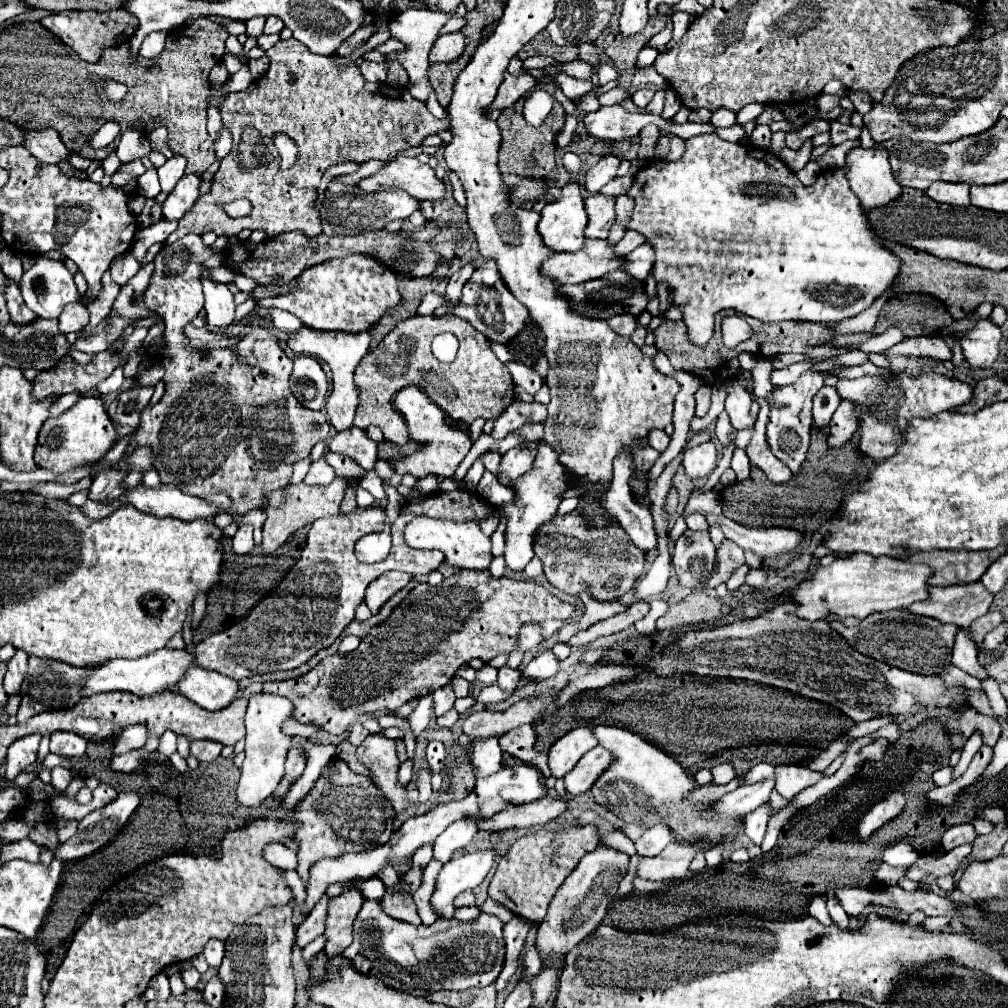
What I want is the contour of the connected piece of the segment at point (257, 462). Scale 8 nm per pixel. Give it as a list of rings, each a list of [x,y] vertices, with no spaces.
[[[189,234],[171,244],[167,254],[185,258],[185,270],[163,272],[161,256],[157,256],[155,272],[145,292],[147,308],[165,320],[163,354],[159,356],[159,364],[165,368],[165,394],[157,404],[143,408],[141,424],[131,436],[125,456],[129,456],[135,448],[149,446],[153,450],[153,468],[159,472],[163,484],[179,486],[185,494],[199,496],[217,508],[225,508],[231,516],[245,516],[263,506],[267,492],[279,490],[289,482],[293,464],[307,458],[311,448],[327,438],[331,426],[323,412],[313,412],[297,404],[297,398],[291,394],[287,384],[293,360],[285,356],[283,348],[267,328],[251,330],[233,348],[219,348],[219,354],[205,354],[191,346],[183,328],[203,308],[199,264],[209,256],[209,252],[201,242],[201,236]]]

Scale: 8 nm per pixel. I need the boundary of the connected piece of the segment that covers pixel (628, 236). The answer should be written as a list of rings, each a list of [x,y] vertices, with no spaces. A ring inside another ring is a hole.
[[[625,232],[625,236],[621,238],[621,242],[613,248],[613,254],[615,256],[625,256],[625,254],[633,252],[641,244],[643,244],[643,240],[641,240],[641,236],[637,236],[637,232]]]

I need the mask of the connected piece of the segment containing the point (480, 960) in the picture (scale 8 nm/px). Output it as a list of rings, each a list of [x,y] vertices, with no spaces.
[[[365,900],[357,920],[355,920],[355,926],[353,926],[353,934],[355,934],[355,940],[349,948],[345,948],[339,956],[335,956],[329,964],[329,972],[331,974],[337,974],[339,970],[339,964],[341,964],[341,958],[347,958],[353,968],[361,974],[367,974],[367,976],[375,976],[379,982],[383,982],[387,988],[397,988],[399,992],[407,992],[407,994],[415,994],[415,996],[423,996],[425,992],[437,992],[437,990],[465,990],[465,988],[483,988],[485,984],[493,984],[503,968],[503,960],[505,960],[505,940],[503,940],[503,922],[497,918],[497,916],[491,916],[491,914],[479,914],[479,918],[475,920],[469,920],[469,922],[457,922],[457,920],[437,920],[433,926],[419,926],[415,928],[413,924],[407,924],[407,922],[399,922],[399,920],[393,920],[391,916],[387,916],[381,908],[381,904],[377,900]]]

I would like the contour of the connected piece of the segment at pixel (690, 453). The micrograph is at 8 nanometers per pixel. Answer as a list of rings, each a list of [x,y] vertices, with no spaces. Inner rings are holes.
[[[703,442],[683,452],[683,468],[691,480],[705,478],[707,474],[711,474],[715,466],[717,466],[717,448],[713,442]]]

